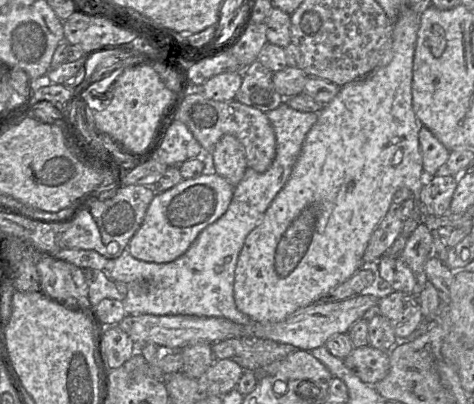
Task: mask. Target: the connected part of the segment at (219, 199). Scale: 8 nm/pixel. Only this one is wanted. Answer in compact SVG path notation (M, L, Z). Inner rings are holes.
M213 171L193 179L183 179L173 188L156 193L142 225L128 243L130 254L138 260L169 263L181 257L208 225L218 220L228 209L234 193L225 178Z

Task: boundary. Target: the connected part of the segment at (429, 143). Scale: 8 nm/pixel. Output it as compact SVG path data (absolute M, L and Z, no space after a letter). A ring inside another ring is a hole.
M423 125L420 127L418 139L425 178L435 176L443 171L450 150L448 150L437 137Z

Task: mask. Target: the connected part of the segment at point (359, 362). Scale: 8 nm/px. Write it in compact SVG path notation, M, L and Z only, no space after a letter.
M369 345L354 348L343 361L353 374L370 385L383 380L390 369L389 351Z

